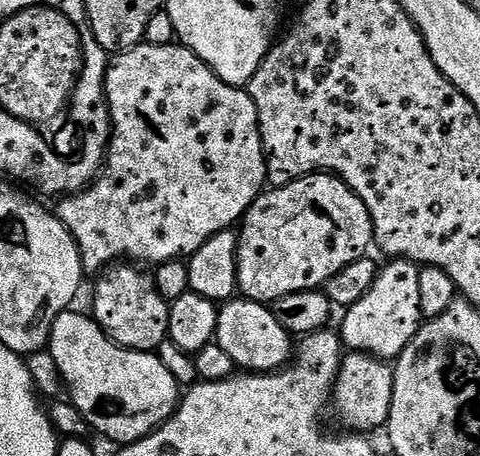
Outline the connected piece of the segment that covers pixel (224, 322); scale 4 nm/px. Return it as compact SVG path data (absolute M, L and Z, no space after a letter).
M244 297L234 298L218 310L215 341L245 373L280 371L295 354L294 336L275 321L272 310L266 304L253 303Z

